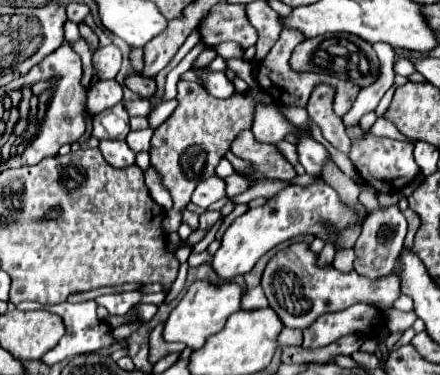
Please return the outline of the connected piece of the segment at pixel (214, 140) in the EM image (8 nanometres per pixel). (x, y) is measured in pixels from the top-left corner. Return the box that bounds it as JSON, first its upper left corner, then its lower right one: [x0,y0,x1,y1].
[150,80,274,233]

